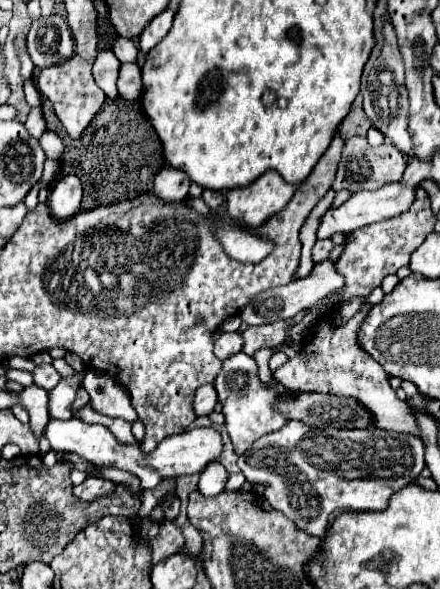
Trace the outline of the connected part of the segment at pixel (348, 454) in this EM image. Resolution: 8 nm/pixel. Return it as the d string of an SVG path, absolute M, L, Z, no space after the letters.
M290 421L282 429L260 437L248 451L244 451L244 465L240 465L246 481L264 483L264 497L282 511L300 531L324 537L328 517L332 511L384 511L388 499L412 483L424 469L424 443L416 435L400 435L378 427L368 429L318 429L300 421Z

